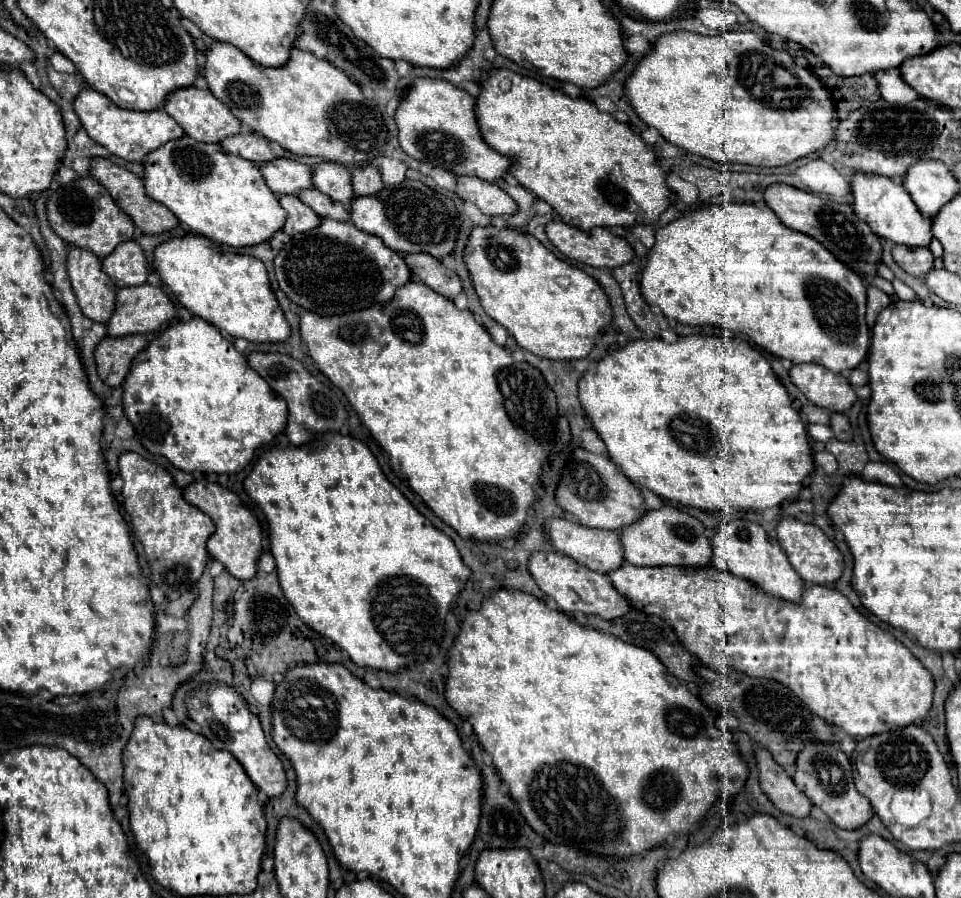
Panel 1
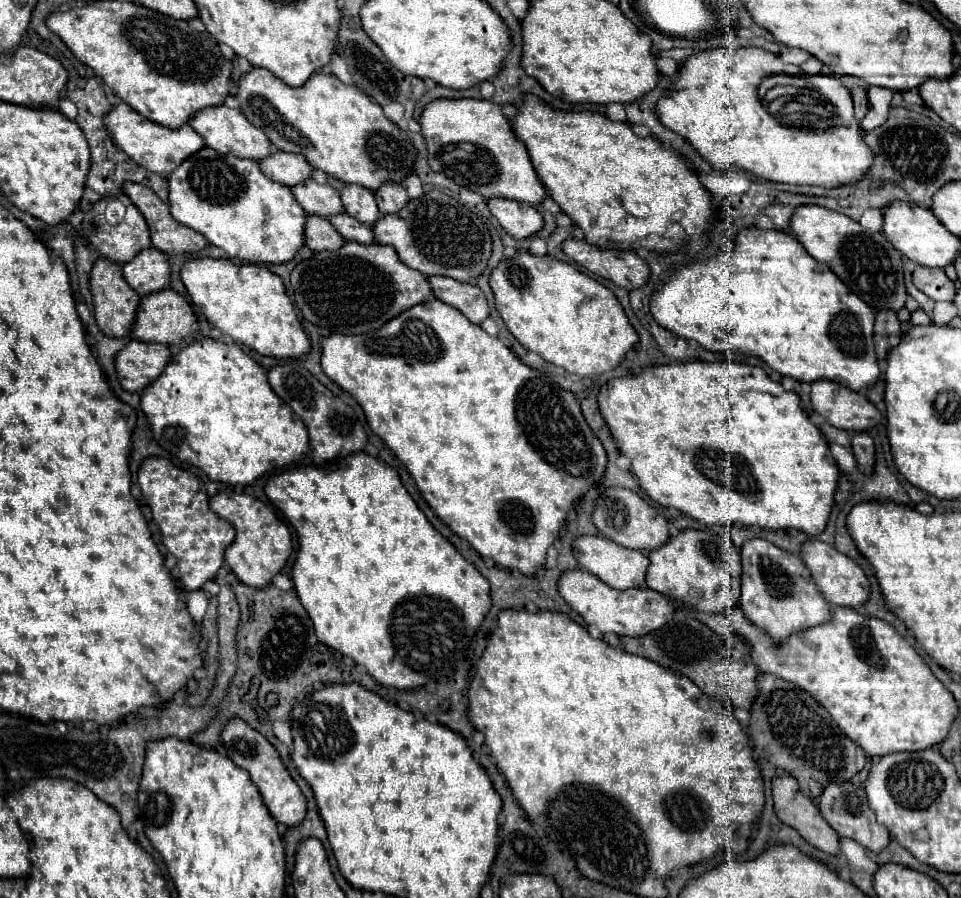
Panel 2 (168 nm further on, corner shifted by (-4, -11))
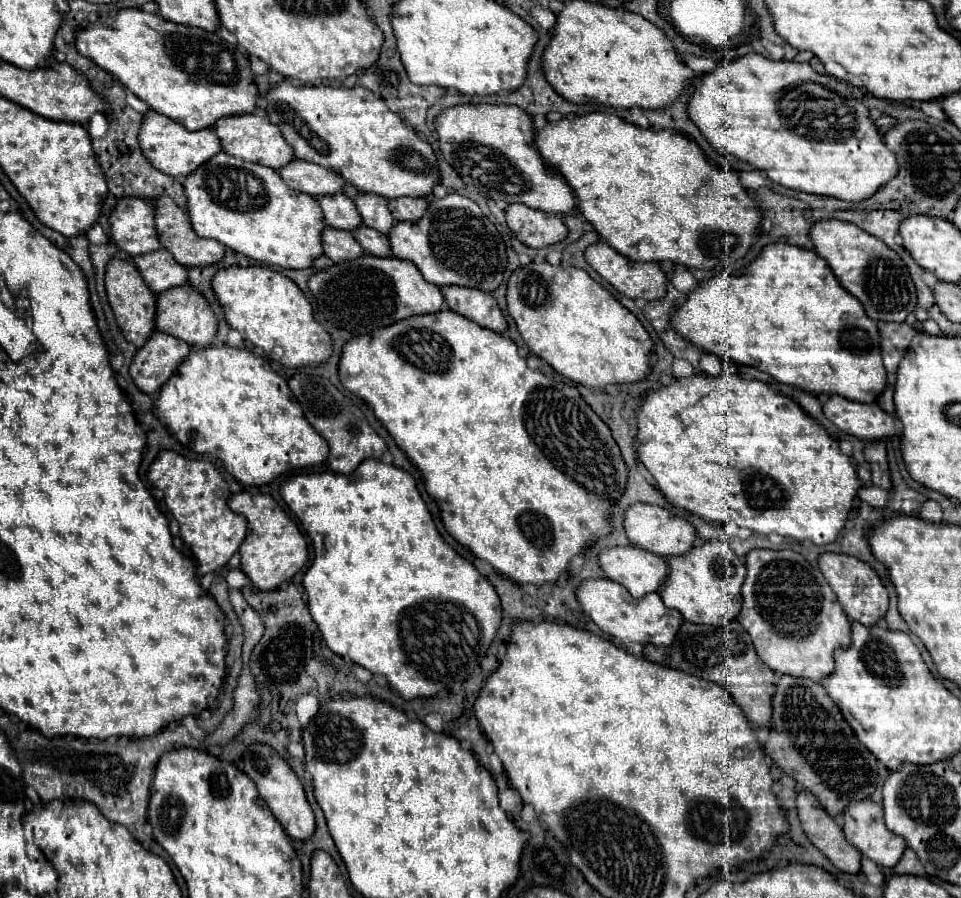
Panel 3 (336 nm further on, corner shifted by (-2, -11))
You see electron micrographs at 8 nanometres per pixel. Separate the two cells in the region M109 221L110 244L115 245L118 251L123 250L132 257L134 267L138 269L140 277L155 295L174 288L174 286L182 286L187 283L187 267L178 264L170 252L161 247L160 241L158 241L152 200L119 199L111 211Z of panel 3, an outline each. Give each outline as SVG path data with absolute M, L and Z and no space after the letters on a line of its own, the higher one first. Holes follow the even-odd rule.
M125 198L117 200L114 205L110 218L110 244L115 245L118 251L124 251L130 255L132 259L139 254L146 254L159 250L160 241L157 238L155 227L155 211L152 200Z
M160 247L159 250L139 254L132 261L146 286L155 295L187 283L187 267L178 264L166 248Z

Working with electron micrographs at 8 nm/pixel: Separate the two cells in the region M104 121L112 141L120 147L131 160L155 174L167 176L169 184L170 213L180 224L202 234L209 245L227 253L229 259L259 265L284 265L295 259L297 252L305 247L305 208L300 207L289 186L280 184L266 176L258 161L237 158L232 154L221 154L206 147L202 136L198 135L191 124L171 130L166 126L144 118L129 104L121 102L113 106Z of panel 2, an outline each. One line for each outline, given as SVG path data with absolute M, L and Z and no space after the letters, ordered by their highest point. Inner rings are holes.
M124 102L113 106L112 111L105 115L104 121L109 136L116 143L116 146L120 147L120 150L123 150L137 164L155 174L162 174L162 176L168 177L182 162L206 147L204 138L195 132L191 124L186 123L180 128L171 130L144 118L142 114L139 114Z
M204 147L177 166L168 177L170 213L180 224L202 234L209 245L227 253L229 259L259 265L284 265L305 247L305 208L300 207L289 186L266 176L258 161L221 154Z

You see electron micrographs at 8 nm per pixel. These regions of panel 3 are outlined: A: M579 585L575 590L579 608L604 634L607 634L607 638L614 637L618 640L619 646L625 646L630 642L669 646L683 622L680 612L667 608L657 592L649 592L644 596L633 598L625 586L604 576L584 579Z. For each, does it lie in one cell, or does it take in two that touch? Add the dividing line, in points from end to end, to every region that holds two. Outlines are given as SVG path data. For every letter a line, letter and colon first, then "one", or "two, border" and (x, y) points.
A: one

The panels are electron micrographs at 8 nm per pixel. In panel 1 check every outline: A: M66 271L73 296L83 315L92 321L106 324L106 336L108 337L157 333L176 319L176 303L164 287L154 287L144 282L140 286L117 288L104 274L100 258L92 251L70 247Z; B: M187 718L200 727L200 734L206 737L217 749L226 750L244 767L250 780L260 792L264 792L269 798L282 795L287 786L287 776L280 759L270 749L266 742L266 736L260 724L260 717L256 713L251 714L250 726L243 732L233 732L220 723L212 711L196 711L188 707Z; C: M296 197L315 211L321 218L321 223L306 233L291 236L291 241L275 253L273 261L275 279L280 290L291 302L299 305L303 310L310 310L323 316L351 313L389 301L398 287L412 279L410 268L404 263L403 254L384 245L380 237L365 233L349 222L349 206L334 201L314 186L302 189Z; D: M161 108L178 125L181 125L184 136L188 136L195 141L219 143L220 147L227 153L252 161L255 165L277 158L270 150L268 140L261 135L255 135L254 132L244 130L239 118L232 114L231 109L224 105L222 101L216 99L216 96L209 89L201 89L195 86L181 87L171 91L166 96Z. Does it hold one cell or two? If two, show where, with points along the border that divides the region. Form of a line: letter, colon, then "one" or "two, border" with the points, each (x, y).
A: two, border (117, 288), (114, 295), (114, 307), (106, 323)
B: one
C: two, border (321, 218), (328, 217), (348, 221)
D: two, border (244, 130), (224, 136), (219, 142)

